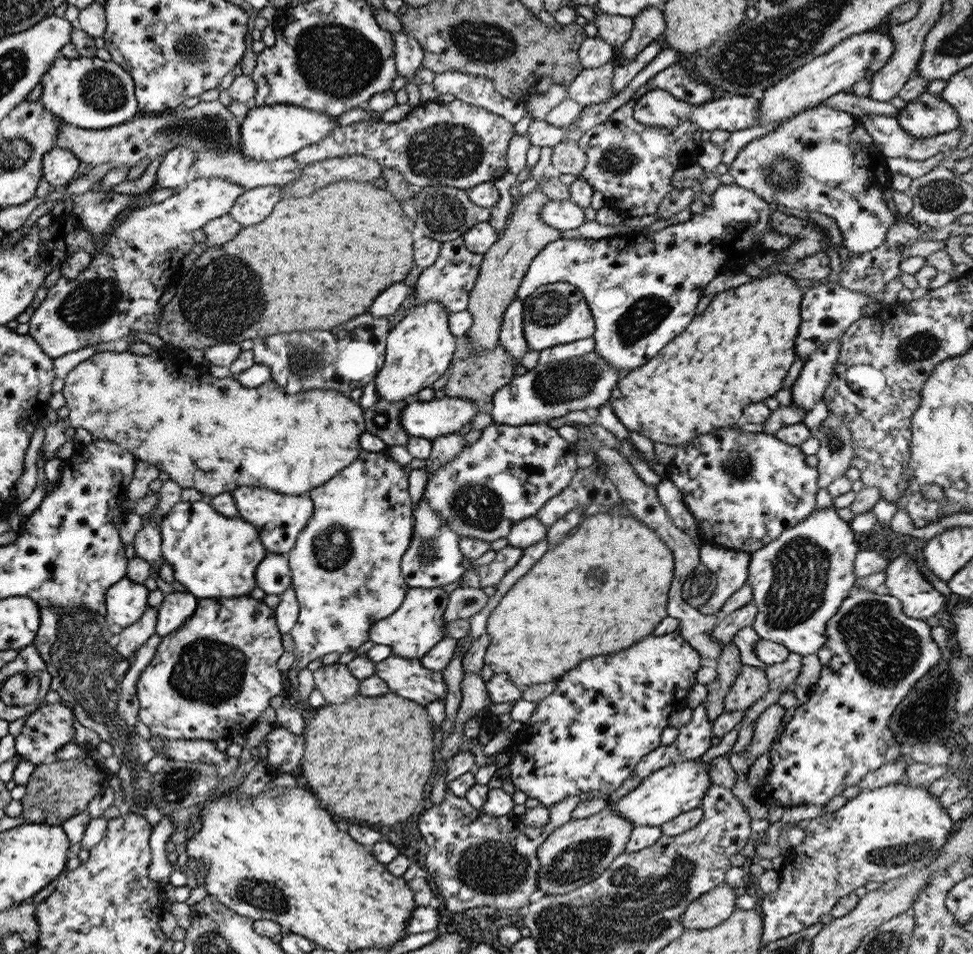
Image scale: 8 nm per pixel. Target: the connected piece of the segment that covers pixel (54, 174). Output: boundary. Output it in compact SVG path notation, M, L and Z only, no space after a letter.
M54 148L44 156L43 177L55 188L70 185L80 163L72 152Z

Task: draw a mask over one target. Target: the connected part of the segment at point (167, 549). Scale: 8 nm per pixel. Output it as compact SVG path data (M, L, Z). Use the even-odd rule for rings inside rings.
M180 501L162 518L160 530L161 553L165 561L172 565L176 582L180 582L188 592L199 599L249 596L257 587L256 568L266 558L268 551L264 548L256 527L242 517L224 516L211 504L203 501Z

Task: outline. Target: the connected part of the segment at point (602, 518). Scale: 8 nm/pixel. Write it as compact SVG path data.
M608 511L590 515L588 519L583 519L582 524L578 526L578 530L574 534L568 535L552 550L549 548L532 565L532 568L528 569L528 572L522 578L519 578L516 584L506 592L506 596L500 600L500 604L490 612L486 634L490 634L492 640L484 658L485 664L490 665L494 673L504 672L508 674L510 681L523 689L533 685L557 681L565 672L572 671L586 658L600 656L600 654L614 654L614 652L619 651L625 652L636 642L646 638L648 634L653 635L656 624L660 624L660 620L668 617L668 614L666 614L666 604L668 604L668 590L670 590L672 578L674 578L674 558L672 558L672 552L670 552L670 548L666 546L666 543L660 540L656 531L636 520L634 516L625 517Z

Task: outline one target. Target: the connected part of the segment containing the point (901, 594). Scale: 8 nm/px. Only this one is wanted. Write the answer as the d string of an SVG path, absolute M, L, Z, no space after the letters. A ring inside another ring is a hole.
M905 555L898 556L890 562L886 570L885 586L890 596L895 596L900 600L905 616L916 618L917 620L924 621L934 617L945 603L944 595L934 589L932 583L920 572L916 561Z

